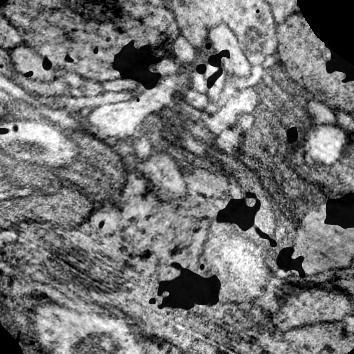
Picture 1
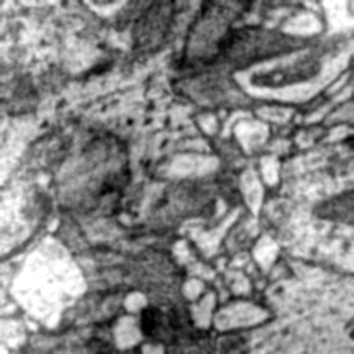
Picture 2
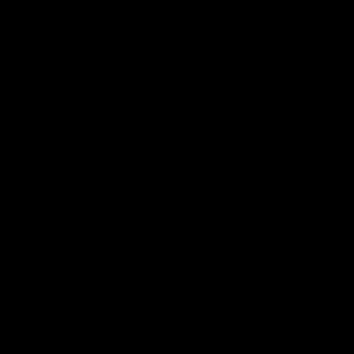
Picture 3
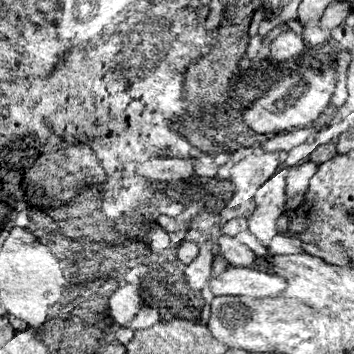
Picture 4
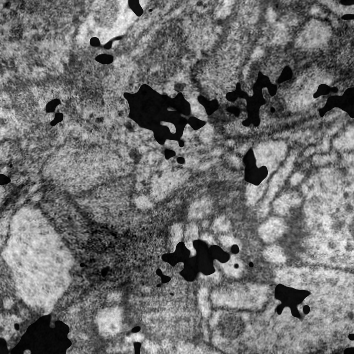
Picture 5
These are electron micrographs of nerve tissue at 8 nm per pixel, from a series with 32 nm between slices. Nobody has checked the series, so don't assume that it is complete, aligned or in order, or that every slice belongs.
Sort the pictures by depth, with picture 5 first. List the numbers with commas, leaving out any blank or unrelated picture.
5, 1, 4, 2

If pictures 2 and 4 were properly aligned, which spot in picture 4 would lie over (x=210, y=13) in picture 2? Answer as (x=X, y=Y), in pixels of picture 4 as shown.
(x=216, y=50)

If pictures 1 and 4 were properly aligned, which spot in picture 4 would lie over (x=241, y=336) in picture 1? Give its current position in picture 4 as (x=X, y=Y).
(x=5, y=150)

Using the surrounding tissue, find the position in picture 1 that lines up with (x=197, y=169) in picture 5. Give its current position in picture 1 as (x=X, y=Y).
(x=171, y=163)

